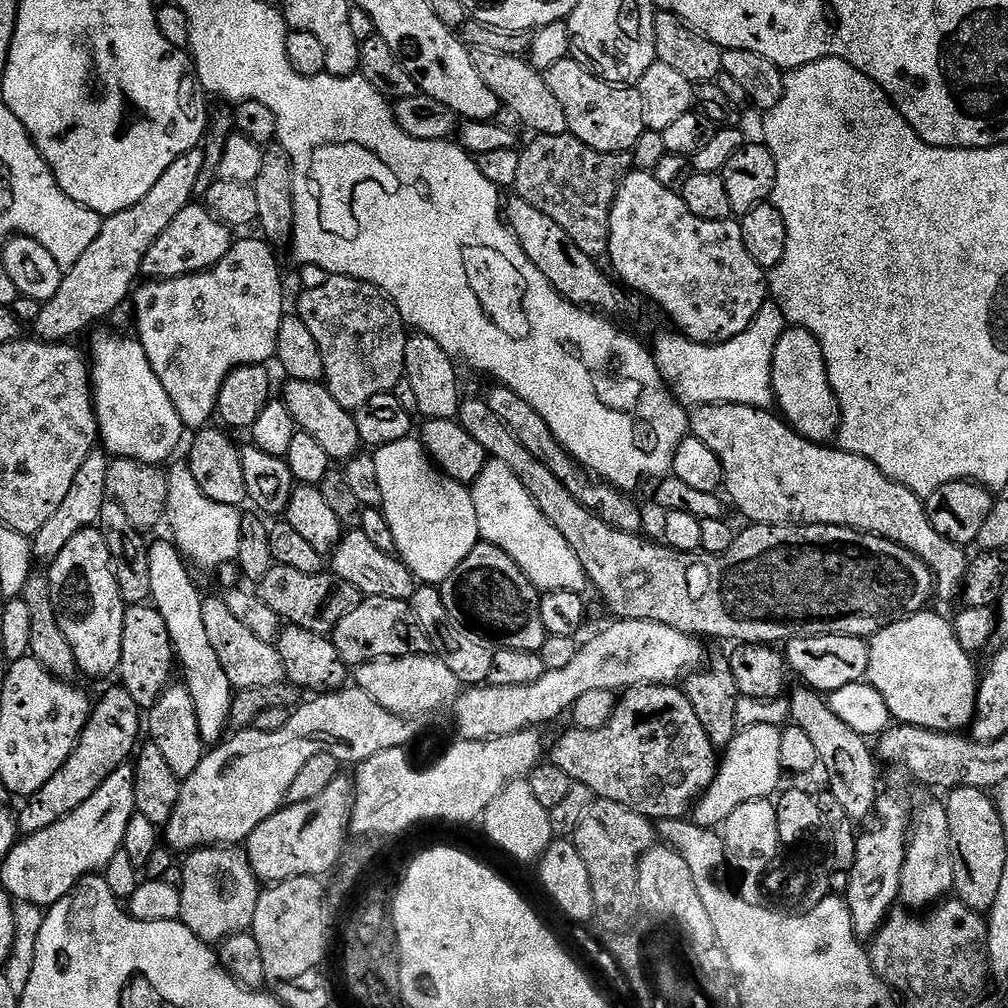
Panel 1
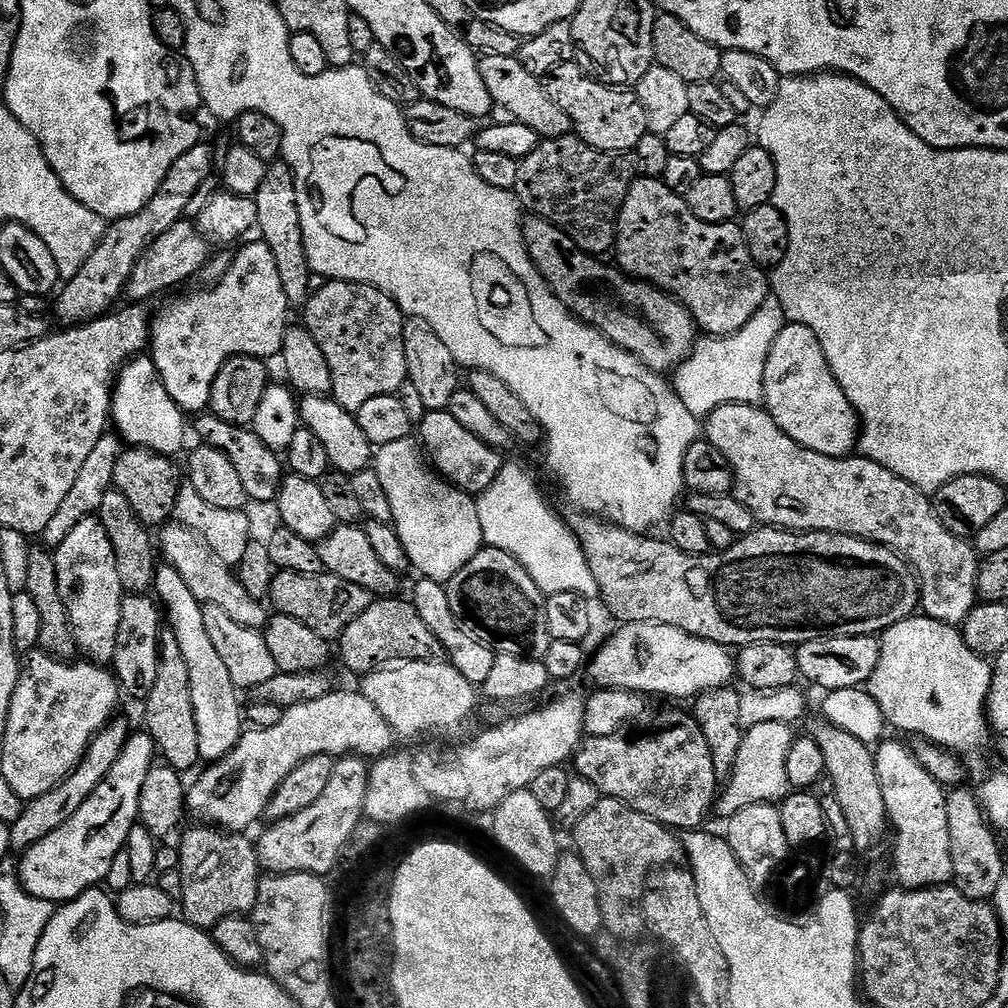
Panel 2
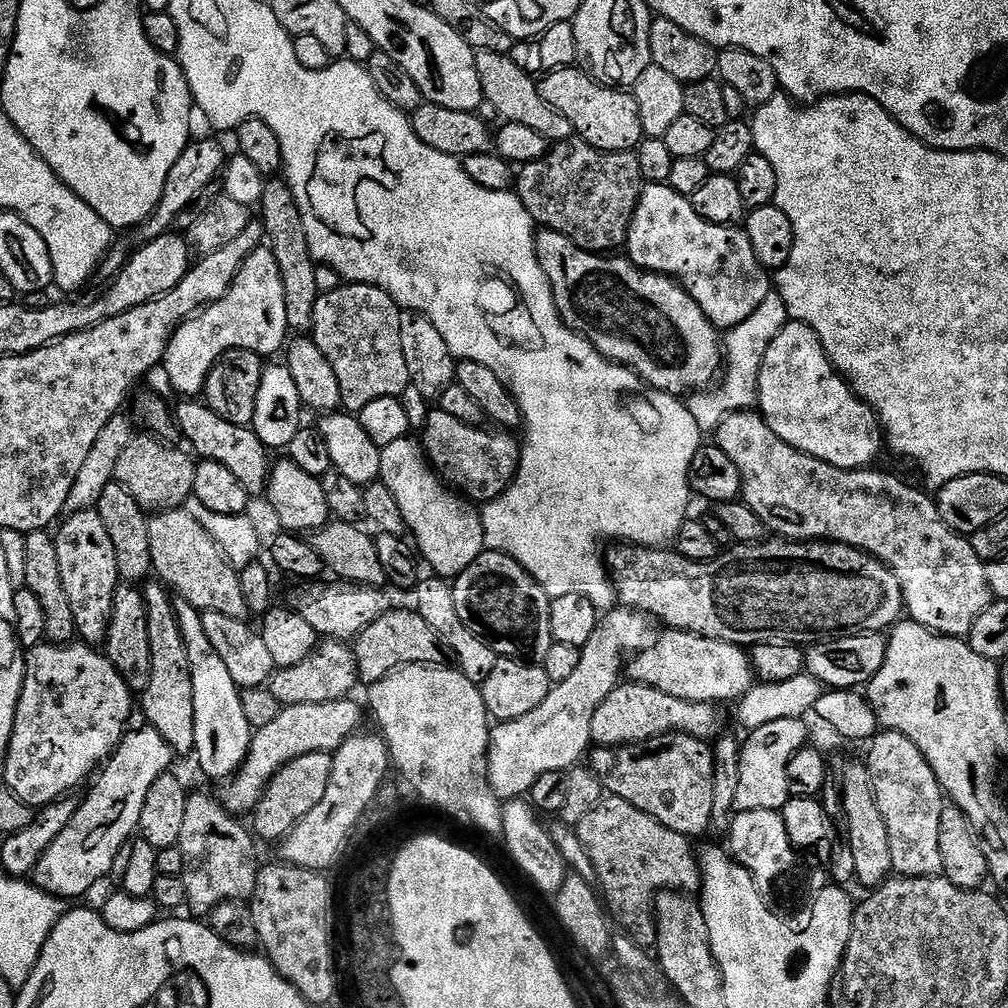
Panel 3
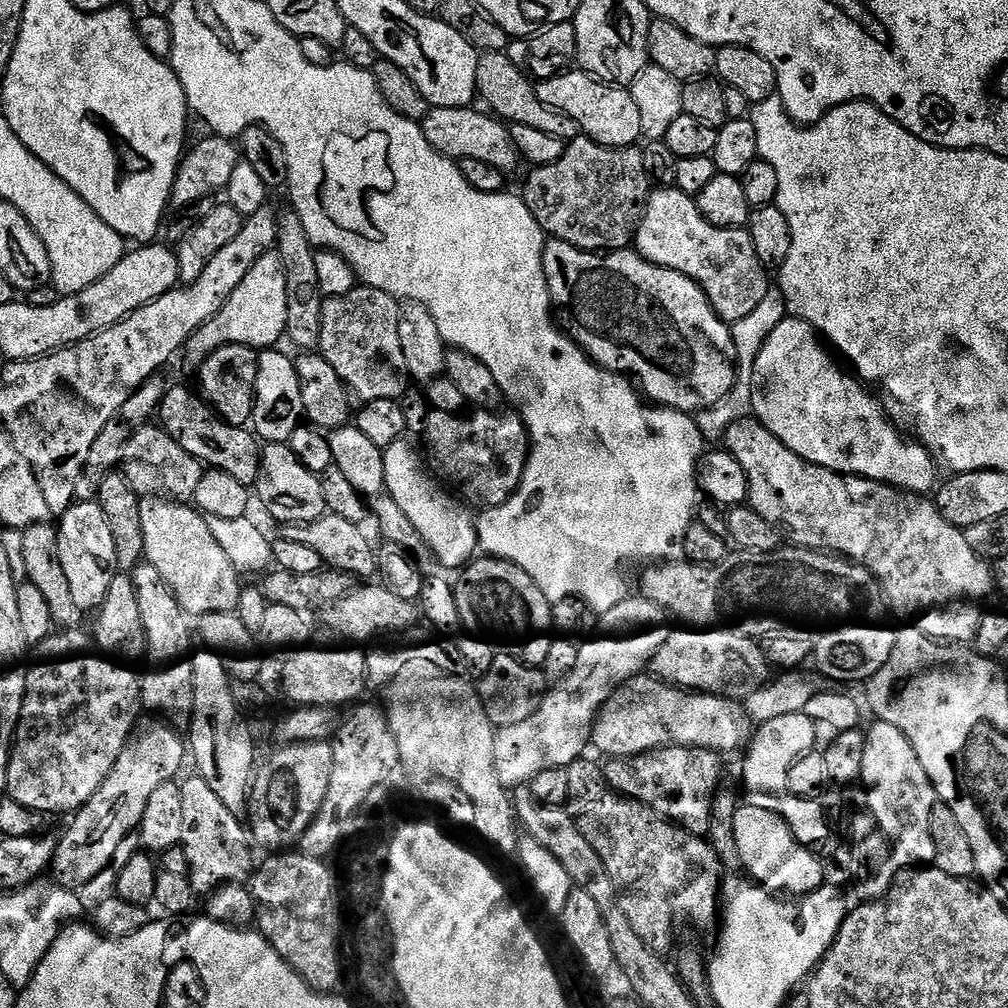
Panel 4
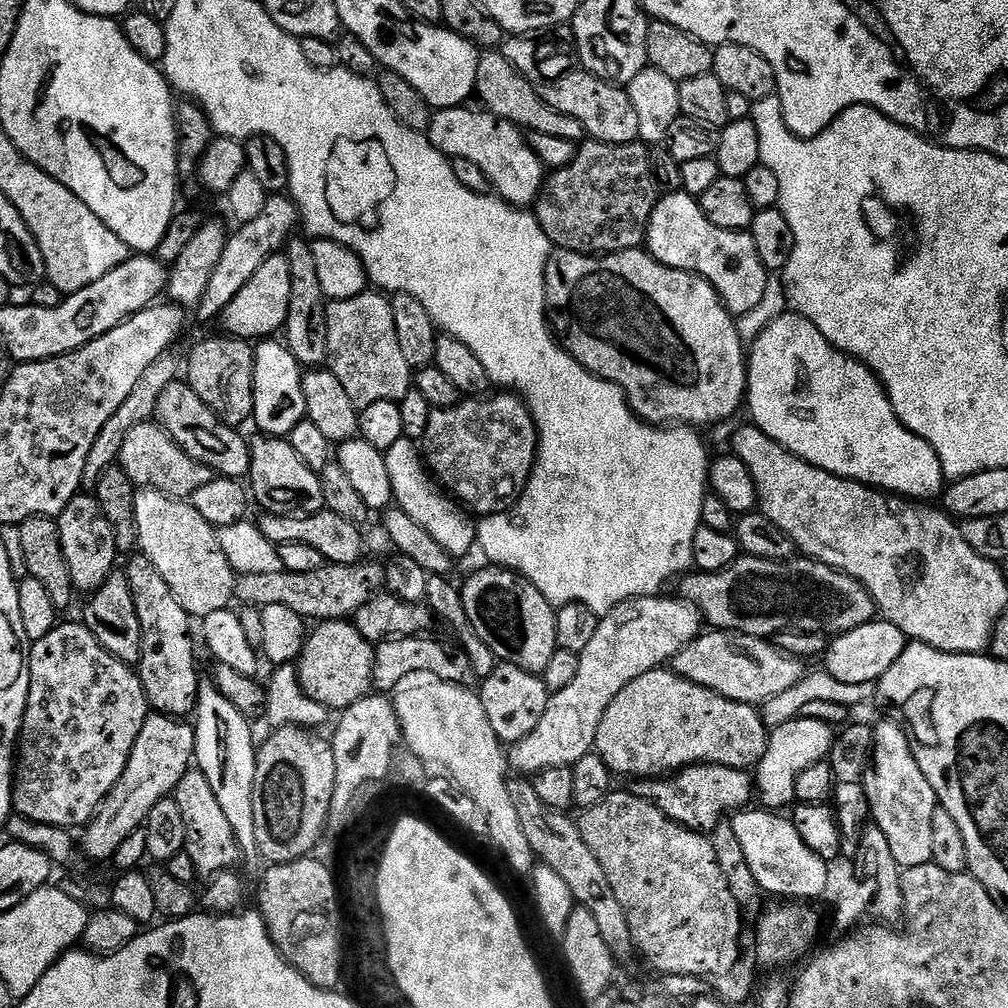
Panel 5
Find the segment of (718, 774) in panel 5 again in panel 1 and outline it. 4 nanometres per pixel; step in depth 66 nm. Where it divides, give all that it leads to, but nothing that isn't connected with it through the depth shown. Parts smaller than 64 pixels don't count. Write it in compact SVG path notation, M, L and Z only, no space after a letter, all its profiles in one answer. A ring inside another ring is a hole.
M646 684L629 688L619 697L616 711L606 726L598 730L573 727L571 731L562 733L553 748L551 745L550 763L570 774L572 783L590 786L597 798L618 802L653 822L685 819L714 775L714 745L706 738L694 706L690 706L687 696L676 686Z

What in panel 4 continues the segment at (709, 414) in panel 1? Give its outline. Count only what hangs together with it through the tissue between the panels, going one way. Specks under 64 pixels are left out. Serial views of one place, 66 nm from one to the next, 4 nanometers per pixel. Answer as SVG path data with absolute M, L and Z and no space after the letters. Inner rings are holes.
M755 418L740 420L736 424L730 425L728 431L723 436L722 444L730 455L738 458L738 466L742 466L742 470L746 470L746 478L748 479L747 503L766 522L772 523L774 527L778 528L787 539L789 536L792 539L789 541L793 545L802 548L814 548L822 552L831 552L852 560L856 564L860 564L866 570L870 570L870 574L874 574L874 578L880 584L882 596L886 604L889 604L898 615L905 616L908 619L905 621L914 621L915 628L923 636L929 636L931 640L937 642L955 642L960 646L975 641L976 631L982 619L980 603L988 595L993 595L994 592L994 572L982 557L974 554L974 550L970 550L970 545L966 543L963 531L954 526L950 526L950 522L946 522L946 518L942 518L942 514L936 509L935 503L927 495L905 492L903 488L892 488L889 484L883 484L877 480L867 480L861 476L843 476L840 472L826 470L814 462L806 462L802 458L798 458L798 454L794 454L786 446L782 446L782 442L778 442L778 438L774 438L774 434L770 434L770 430L766 430L766 426L762 426L760 421Z

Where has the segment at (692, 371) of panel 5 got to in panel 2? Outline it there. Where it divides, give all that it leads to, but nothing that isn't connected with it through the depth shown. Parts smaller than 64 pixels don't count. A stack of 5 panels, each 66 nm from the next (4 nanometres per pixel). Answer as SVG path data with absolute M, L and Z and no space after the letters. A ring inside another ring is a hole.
M529 215L522 224L524 230L524 245L534 262L534 266L542 274L545 282L552 287L552 292L561 300L576 319L597 328L612 344L625 348L634 358L641 360L650 371L668 374L679 367L689 355L698 339L696 323L692 321L692 313L684 305L663 292L631 276L624 275L619 267L603 264L603 259L589 256L570 239L558 226L546 222L540 216Z

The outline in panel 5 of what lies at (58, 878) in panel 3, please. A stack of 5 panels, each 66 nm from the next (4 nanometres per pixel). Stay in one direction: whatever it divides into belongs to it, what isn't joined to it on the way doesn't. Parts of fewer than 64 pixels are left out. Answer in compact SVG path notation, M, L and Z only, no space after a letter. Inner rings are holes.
M150 714L142 726L142 734L138 734L138 742L134 742L134 750L128 759L126 770L122 778L110 790L110 794L100 803L96 809L92 821L83 829L84 844L82 840L82 852L92 860L111 861L115 857L118 846L122 846L122 841L126 839L134 830L144 828L148 823L150 810L158 806L158 802L171 797L175 793L178 782L190 771L194 764L196 755L196 729L191 723L175 716L161 716L159 714Z

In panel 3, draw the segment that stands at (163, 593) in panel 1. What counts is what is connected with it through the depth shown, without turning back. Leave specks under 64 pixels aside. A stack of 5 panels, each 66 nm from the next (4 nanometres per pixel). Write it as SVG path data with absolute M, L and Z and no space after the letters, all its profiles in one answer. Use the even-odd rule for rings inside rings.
M177 599L175 601L178 626L182 630L182 642L186 642L186 655L190 658L190 674L194 682L194 742L196 750L195 759L200 759L200 768L212 780L219 782L231 781L236 772L243 766L244 759L248 757L248 747L252 744L254 729L246 722L246 714L242 710L241 688L230 678L230 669L218 650L214 650L210 638L206 638L206 626L202 626L202 614L190 602Z

